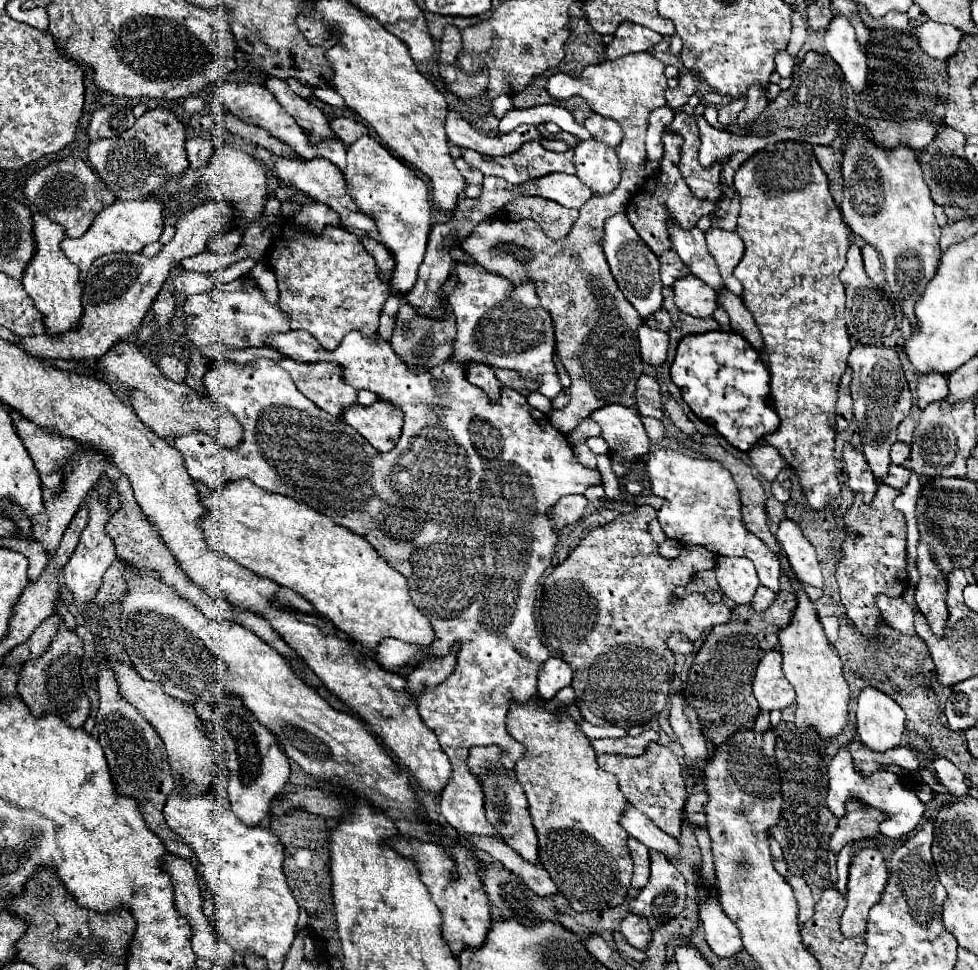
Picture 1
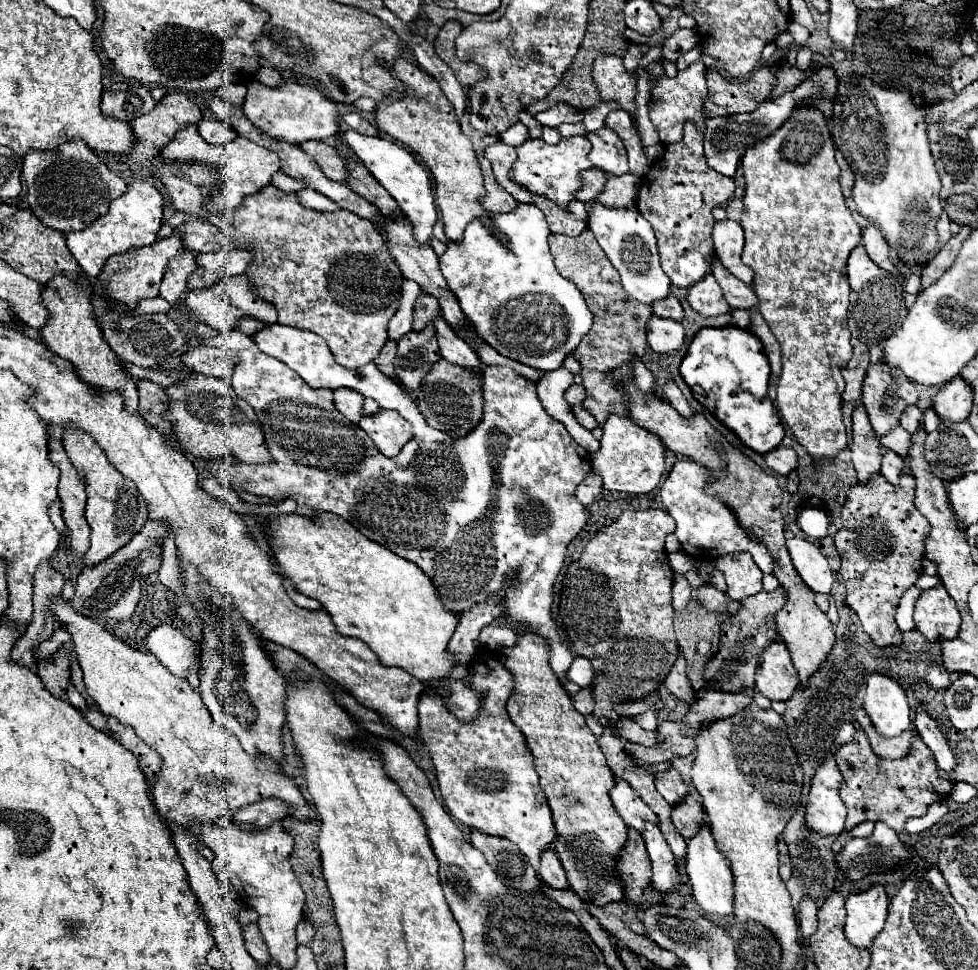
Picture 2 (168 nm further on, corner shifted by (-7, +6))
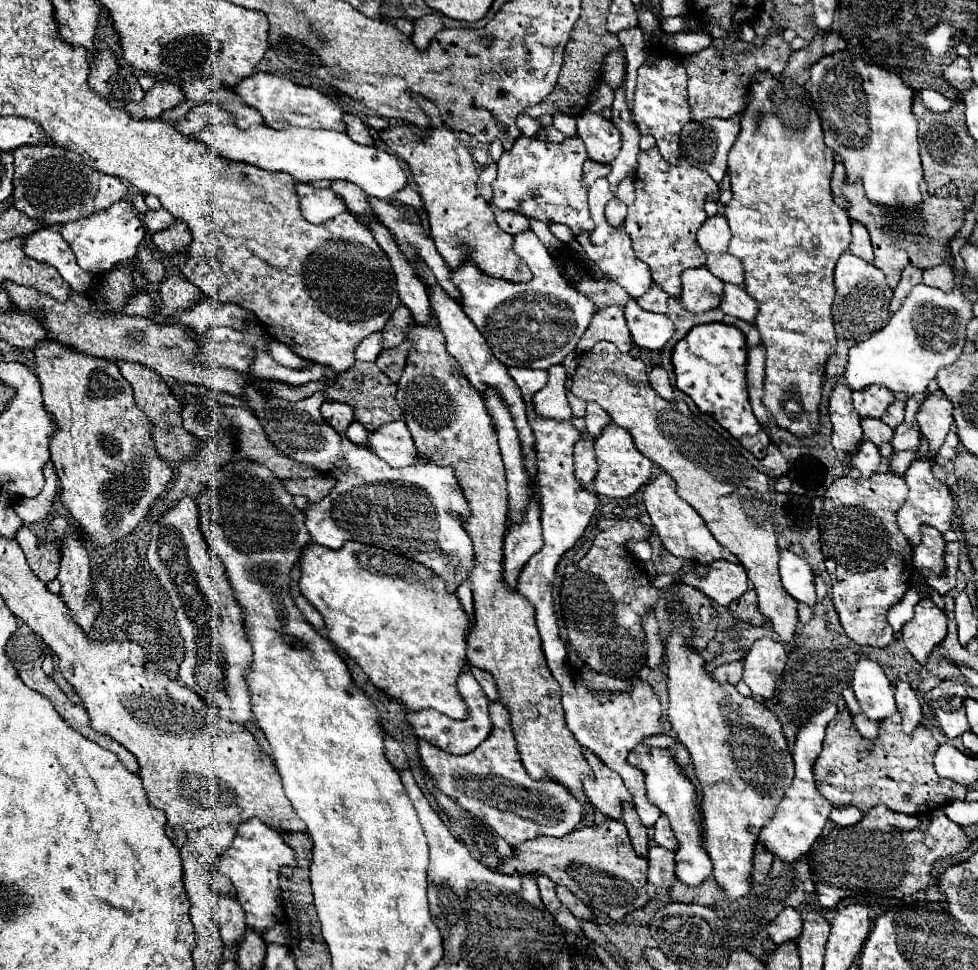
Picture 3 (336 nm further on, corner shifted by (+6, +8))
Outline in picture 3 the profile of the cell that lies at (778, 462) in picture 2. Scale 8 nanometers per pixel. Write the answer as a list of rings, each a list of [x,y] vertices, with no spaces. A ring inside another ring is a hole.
[[[769,444],[769,446],[767,446],[767,456],[761,460],[761,464],[763,464],[763,468],[765,468],[771,476],[775,476],[775,478],[787,474],[787,470],[789,470],[787,460],[783,458],[783,454],[779,452],[779,448],[777,448],[775,444]]]

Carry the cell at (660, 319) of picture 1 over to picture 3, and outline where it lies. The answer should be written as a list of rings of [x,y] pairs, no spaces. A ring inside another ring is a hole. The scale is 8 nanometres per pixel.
[[[651,284],[651,288],[637,298],[637,304],[643,308],[643,310],[649,310],[649,312],[659,312],[659,314],[667,314],[667,298],[663,288],[659,288],[657,284]]]

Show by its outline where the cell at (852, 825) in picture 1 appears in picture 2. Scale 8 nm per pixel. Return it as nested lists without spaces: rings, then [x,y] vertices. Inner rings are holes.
[[[862,730],[854,734],[854,740],[840,746],[834,754],[840,772],[844,774],[844,784],[840,786],[842,800],[848,808],[846,832],[850,832],[860,822],[886,822],[894,832],[904,832],[904,824],[912,816],[926,814],[930,802],[944,800],[950,794],[954,782],[942,780],[936,772],[936,762],[926,744],[916,738],[912,750],[906,758],[884,760],[874,756],[870,742]]]

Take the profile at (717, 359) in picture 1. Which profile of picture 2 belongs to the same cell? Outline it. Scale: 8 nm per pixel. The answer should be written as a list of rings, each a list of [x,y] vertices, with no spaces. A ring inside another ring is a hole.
[[[706,328],[700,330],[680,364],[680,374],[690,386],[692,396],[706,406],[718,422],[728,426],[748,448],[766,454],[784,438],[784,426],[768,396],[770,364],[756,334],[744,328]]]

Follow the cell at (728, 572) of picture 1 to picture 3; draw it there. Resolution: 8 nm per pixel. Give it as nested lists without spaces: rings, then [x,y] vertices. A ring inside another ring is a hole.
[[[713,562],[705,576],[697,576],[695,572],[685,572],[681,582],[701,590],[707,598],[721,606],[729,606],[733,600],[739,600],[747,592],[747,572],[741,564],[731,562]]]

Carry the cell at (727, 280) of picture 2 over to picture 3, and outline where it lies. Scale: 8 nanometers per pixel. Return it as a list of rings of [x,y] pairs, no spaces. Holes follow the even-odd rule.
[[[725,284],[725,290],[723,290],[723,298],[721,298],[721,306],[719,308],[727,316],[733,316],[733,318],[743,320],[743,322],[749,322],[749,324],[755,322],[755,316],[759,312],[757,300],[753,300],[745,292],[745,288],[733,286],[733,284]]]

